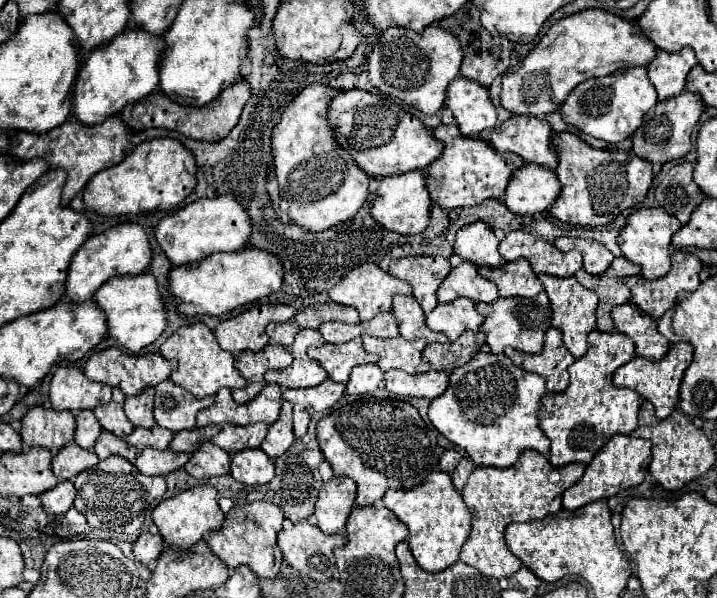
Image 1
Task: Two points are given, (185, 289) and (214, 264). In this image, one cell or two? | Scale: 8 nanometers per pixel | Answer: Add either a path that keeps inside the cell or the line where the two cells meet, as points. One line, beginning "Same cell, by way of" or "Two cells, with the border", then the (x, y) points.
Same cell, by way of (192, 282)

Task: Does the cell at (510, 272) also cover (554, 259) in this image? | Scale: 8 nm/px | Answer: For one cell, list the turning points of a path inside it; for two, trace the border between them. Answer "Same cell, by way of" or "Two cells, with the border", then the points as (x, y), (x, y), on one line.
Two cells, with the border (506, 262), (516, 261), (517, 259), (525, 258), (531, 264), (533, 271), (537, 274)

